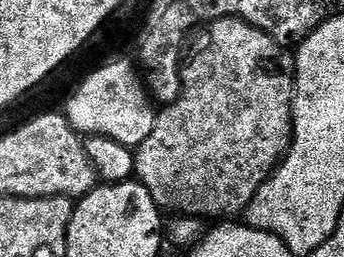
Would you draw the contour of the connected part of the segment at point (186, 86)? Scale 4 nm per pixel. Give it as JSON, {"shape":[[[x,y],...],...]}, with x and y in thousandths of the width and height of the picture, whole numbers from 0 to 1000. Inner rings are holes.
{"shape":[[[622,70],[616,82],[593,93],[570,125],[573,156],[561,167],[561,218],[541,226],[535,233],[532,257],[526,265],[526,377],[509,389],[506,401],[471,412],[465,428],[456,432],[456,467],[451,486],[439,502],[439,533],[427,533],[427,549],[416,549],[392,580],[392,599],[387,623],[392,626],[392,696],[422,724],[427,751],[439,751],[439,767],[456,786],[459,805],[468,809],[471,825],[491,829],[491,821],[506,821],[500,833],[515,844],[558,844],[587,860],[605,860],[605,852],[619,852],[608,860],[666,860],[680,844],[698,840],[715,813],[730,798],[730,782],[741,767],[741,751],[750,751],[756,724],[776,708],[779,696],[794,693],[794,669],[802,665],[805,646],[817,634],[817,623],[828,615],[834,591],[840,591],[843,572],[852,568],[852,296],[858,288],[858,230],[849,210],[840,214],[826,179],[797,160],[776,128],[765,128],[747,105],[735,105],[724,89],[712,89],[701,74],[634,74]]]}

